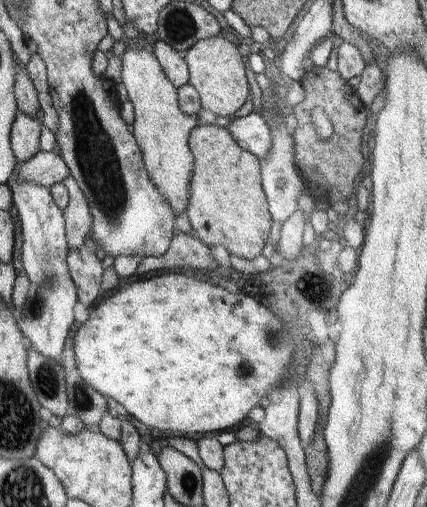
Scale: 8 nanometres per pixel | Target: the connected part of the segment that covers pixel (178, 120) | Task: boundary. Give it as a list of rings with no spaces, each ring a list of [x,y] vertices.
[[[153,43],[125,49],[121,56],[121,82],[125,85],[129,101],[133,104],[133,136],[143,154],[143,164],[157,186],[159,194],[169,202],[176,217],[185,213],[189,202],[189,186],[193,176],[194,156],[189,148],[191,130],[198,126],[198,118],[179,110],[178,88],[163,74],[157,58],[153,56]]]

